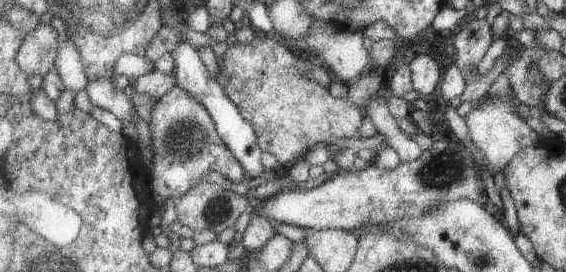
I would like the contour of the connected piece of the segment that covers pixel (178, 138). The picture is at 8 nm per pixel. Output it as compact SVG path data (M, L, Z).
M175 86L167 95L156 101L152 109L149 129L153 133L154 165L151 170L151 196L159 206L176 202L191 191L194 184L209 171L221 173L233 184L247 182L244 165L217 131L216 122L208 108L189 91Z

